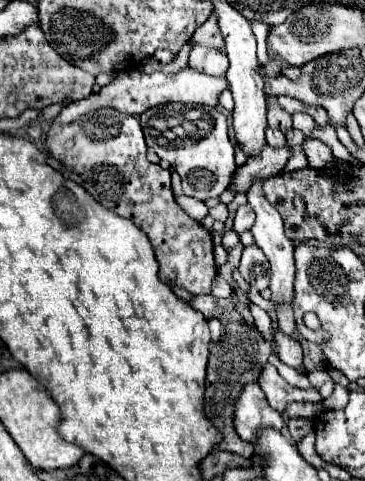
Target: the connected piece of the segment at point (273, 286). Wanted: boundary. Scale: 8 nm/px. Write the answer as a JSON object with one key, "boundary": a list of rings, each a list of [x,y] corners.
{"boundary":[[[257,180],[250,187],[247,194],[247,202],[254,208],[257,215],[257,220],[251,227],[255,245],[265,253],[265,257],[271,263],[271,283],[269,283],[271,299],[265,300],[255,287],[251,287],[247,295],[252,303],[258,305],[261,309],[267,311],[267,313],[277,313],[279,311],[279,305],[293,303],[293,299],[295,299],[295,291],[293,291],[293,283],[295,283],[295,257],[293,257],[293,243],[287,239],[287,235],[283,231],[281,215],[277,213],[277,209],[263,196],[263,181]]]}

